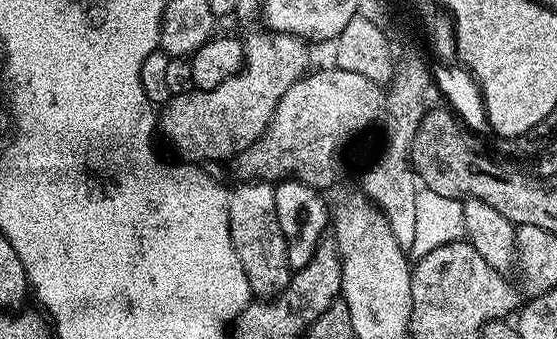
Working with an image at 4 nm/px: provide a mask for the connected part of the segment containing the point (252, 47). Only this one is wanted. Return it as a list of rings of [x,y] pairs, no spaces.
[[[260,30],[251,32],[243,40],[243,66],[240,72],[233,74],[233,78],[225,78],[221,86],[213,86],[213,90],[190,90],[183,92],[179,97],[168,99],[161,115],[157,120],[157,128],[177,151],[182,159],[187,162],[207,162],[203,160],[231,160],[234,161],[269,126],[273,114],[277,110],[277,102],[285,98],[285,90],[302,80],[308,71],[307,48],[300,37],[289,33]]]

